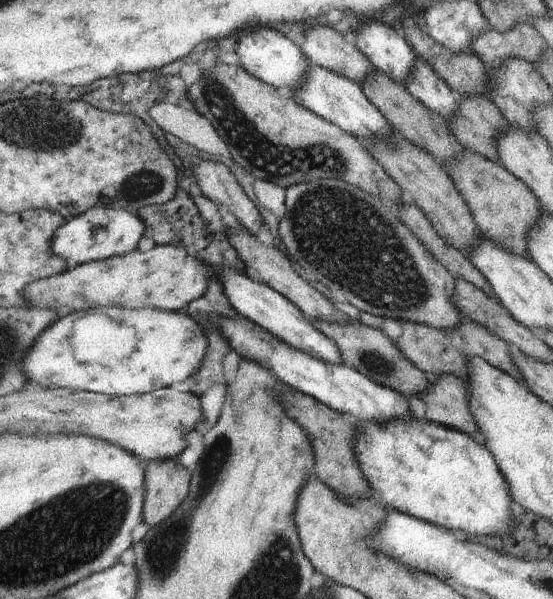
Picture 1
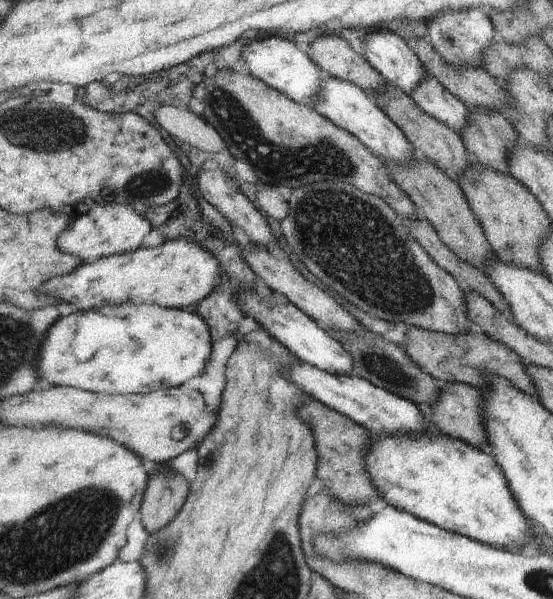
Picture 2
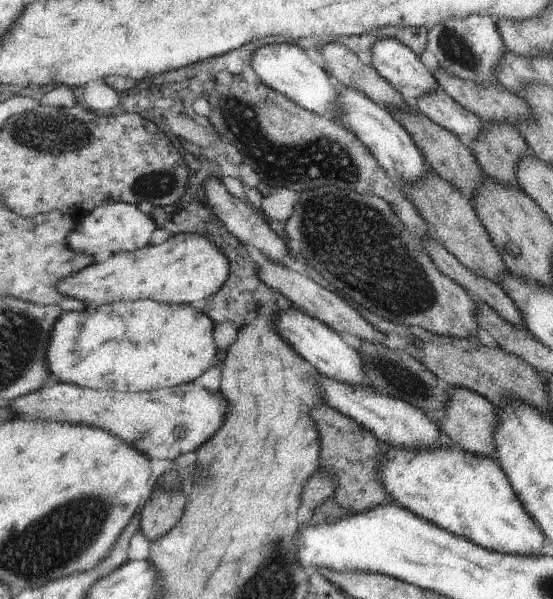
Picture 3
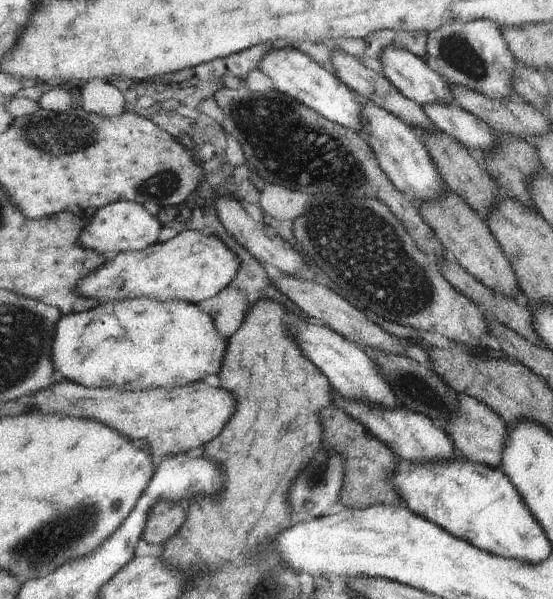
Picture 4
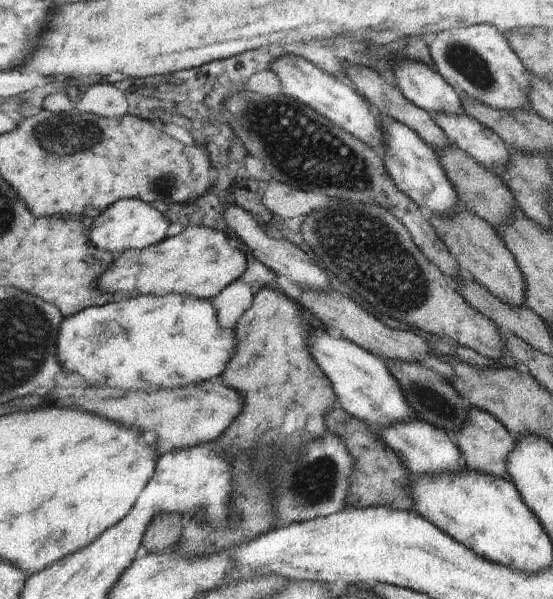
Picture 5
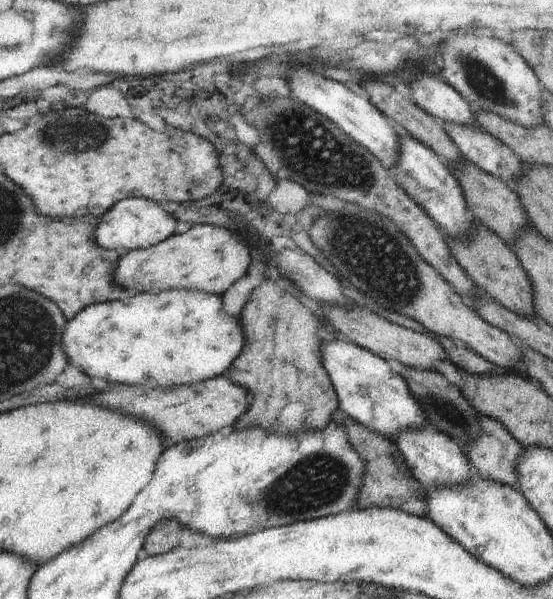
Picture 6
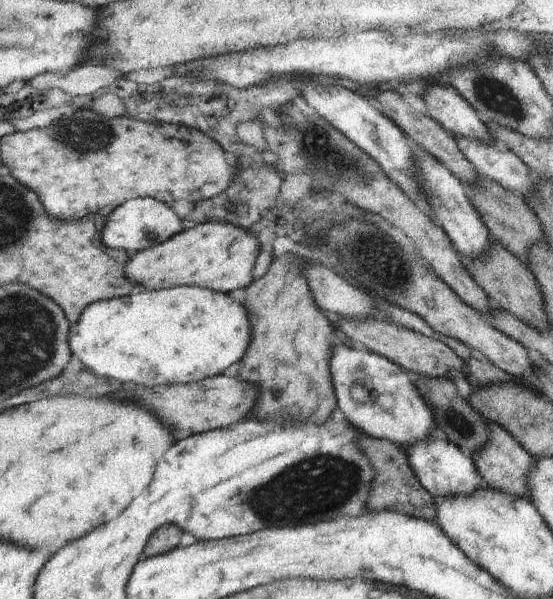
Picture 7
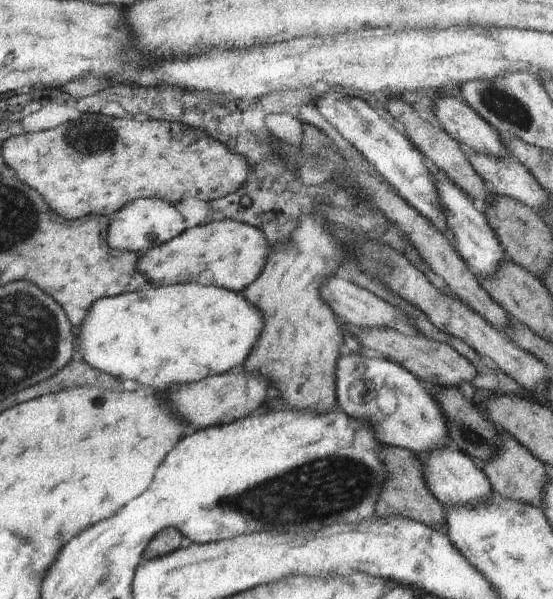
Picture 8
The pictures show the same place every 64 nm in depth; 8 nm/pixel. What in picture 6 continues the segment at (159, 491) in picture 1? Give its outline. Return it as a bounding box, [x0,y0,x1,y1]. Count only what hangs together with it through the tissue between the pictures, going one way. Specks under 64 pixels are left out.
[143,520,182,556]

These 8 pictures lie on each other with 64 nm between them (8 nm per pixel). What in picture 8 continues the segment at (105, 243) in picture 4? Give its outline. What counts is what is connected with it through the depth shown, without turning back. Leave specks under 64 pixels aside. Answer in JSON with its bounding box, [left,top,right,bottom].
[106,198,186,255]

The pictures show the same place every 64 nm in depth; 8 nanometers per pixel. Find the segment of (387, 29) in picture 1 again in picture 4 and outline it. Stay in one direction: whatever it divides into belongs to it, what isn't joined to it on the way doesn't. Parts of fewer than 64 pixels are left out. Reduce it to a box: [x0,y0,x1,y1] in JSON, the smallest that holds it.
[380,44,454,107]

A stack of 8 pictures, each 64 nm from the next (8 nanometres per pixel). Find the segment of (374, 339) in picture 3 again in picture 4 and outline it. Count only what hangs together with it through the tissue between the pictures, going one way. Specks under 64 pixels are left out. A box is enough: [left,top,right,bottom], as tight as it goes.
[270,272,415,354]

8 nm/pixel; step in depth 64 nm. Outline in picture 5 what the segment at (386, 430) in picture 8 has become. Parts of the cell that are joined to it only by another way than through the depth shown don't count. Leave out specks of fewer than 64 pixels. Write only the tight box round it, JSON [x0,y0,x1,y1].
[308,327,416,429]

